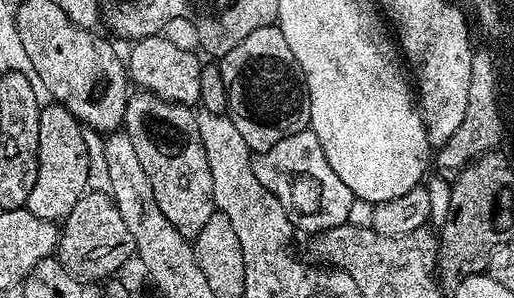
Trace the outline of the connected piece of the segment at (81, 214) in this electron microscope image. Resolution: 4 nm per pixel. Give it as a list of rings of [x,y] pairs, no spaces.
[[[87,190],[86,194],[80,197],[80,201],[76,201],[72,213],[68,213],[68,217],[60,227],[56,258],[64,265],[64,269],[68,269],[68,273],[83,281],[99,281],[98,279],[106,281],[117,276],[114,274],[129,259],[133,260],[135,255],[132,232],[128,229],[128,225],[124,225],[124,217],[120,217],[120,209],[116,209],[113,198],[104,191]]]

